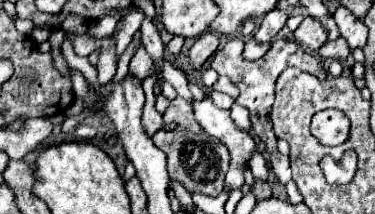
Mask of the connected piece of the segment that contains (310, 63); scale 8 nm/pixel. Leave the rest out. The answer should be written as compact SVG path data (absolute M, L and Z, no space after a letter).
M234 38L230 40L222 50L218 50L214 56L212 56L212 68L218 72L218 74L226 74L234 86L240 90L240 96L236 98L236 102L244 108L250 110L250 120L252 120L252 130L256 136L260 136L260 140L266 144L266 152L270 154L270 168L274 172L274 176L278 178L280 184L288 184L292 180L292 170L290 170L290 162L288 162L288 156L282 156L278 150L276 150L276 136L272 132L272 122L268 118L270 114L270 108L272 108L272 102L274 102L274 82L278 78L278 74L282 70L286 70L288 66L296 66L300 68L302 72L308 72L320 80L324 80L328 74L320 62L320 58L308 54L302 46L298 46L296 42L292 40L276 40L272 42L272 48L266 52L266 56L262 56L260 60L246 60L242 56L242 48L244 48L244 42L240 38Z

